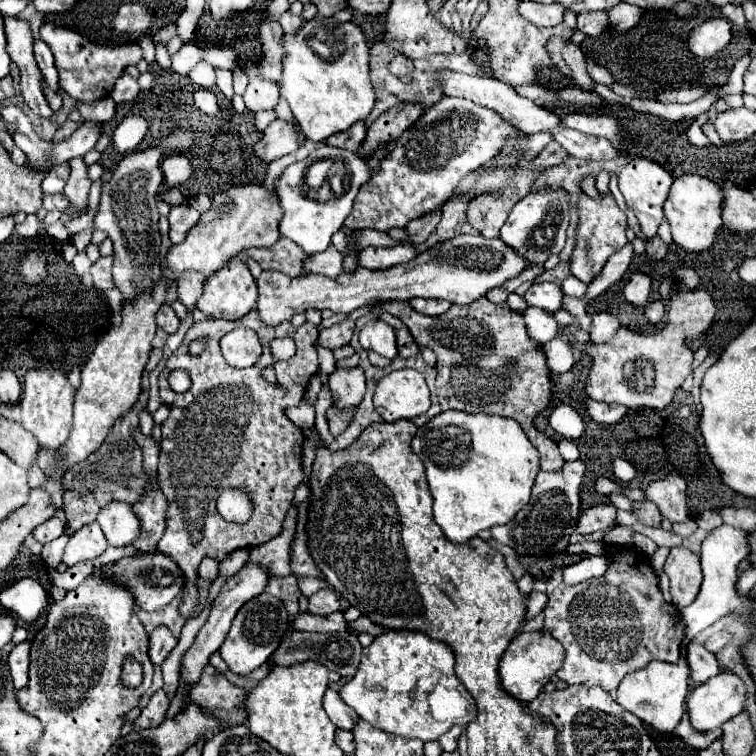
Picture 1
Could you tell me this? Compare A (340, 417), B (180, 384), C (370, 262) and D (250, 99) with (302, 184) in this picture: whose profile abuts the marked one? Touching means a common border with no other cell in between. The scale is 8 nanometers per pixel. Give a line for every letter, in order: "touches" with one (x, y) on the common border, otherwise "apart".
A: apart
B: apart
C: apart
D: apart

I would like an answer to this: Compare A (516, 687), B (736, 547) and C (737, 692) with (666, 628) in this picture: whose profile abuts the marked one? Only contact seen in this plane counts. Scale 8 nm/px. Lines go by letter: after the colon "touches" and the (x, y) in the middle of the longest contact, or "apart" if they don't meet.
A: touches (560, 644)
B: touches (684, 623)
C: apart

